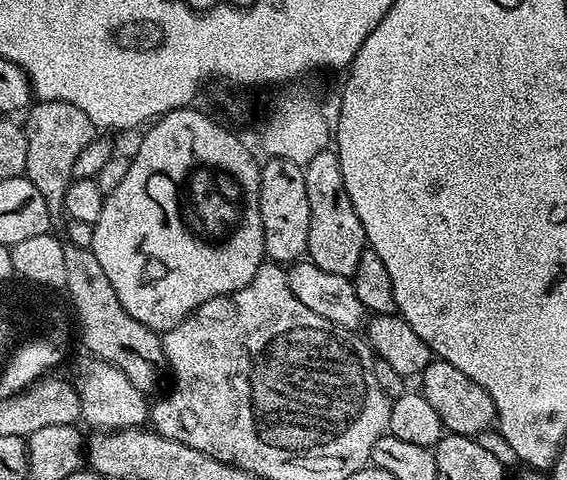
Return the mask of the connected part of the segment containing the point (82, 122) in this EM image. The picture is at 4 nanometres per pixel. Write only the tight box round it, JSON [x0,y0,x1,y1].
[24,100,95,211]

